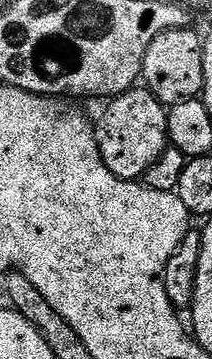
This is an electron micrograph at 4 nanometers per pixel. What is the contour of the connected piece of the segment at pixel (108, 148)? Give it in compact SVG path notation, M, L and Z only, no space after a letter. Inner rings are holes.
M132 89L124 95L116 95L110 100L107 112L100 117L99 123L94 128L95 140L99 142L101 157L105 165L119 179L130 179L132 181L142 180L143 174L158 161L163 155L163 150L168 150L169 140L167 137L167 112L168 108L157 105L157 100L150 91L146 89Z

